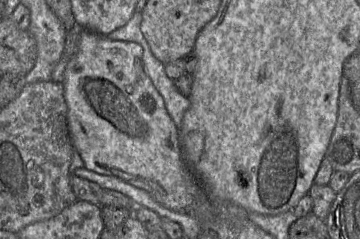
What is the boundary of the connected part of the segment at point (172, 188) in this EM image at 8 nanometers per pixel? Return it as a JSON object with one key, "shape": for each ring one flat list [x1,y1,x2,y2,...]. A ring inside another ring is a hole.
{"shape":[[79,28,77,49,67,64,62,82,69,137,86,169,116,176,143,189,167,209,192,211,194,206,201,204,196,184,183,167,179,133,167,112,163,97,144,70,142,56,143,49,138,43,110,40,106,36]]}

